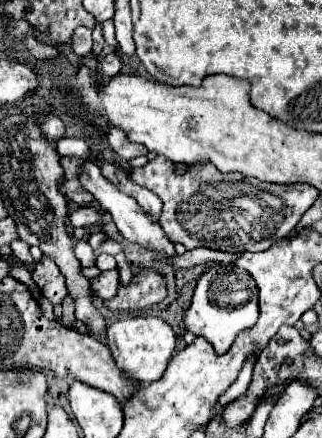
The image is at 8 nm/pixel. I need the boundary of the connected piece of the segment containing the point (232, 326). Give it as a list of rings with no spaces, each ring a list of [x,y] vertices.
[[[232,265],[210,267],[196,285],[192,305],[186,311],[186,329],[196,337],[204,337],[214,351],[220,355],[230,349],[236,335],[242,329],[252,327],[258,321],[258,287],[254,279],[244,269],[234,269]]]

